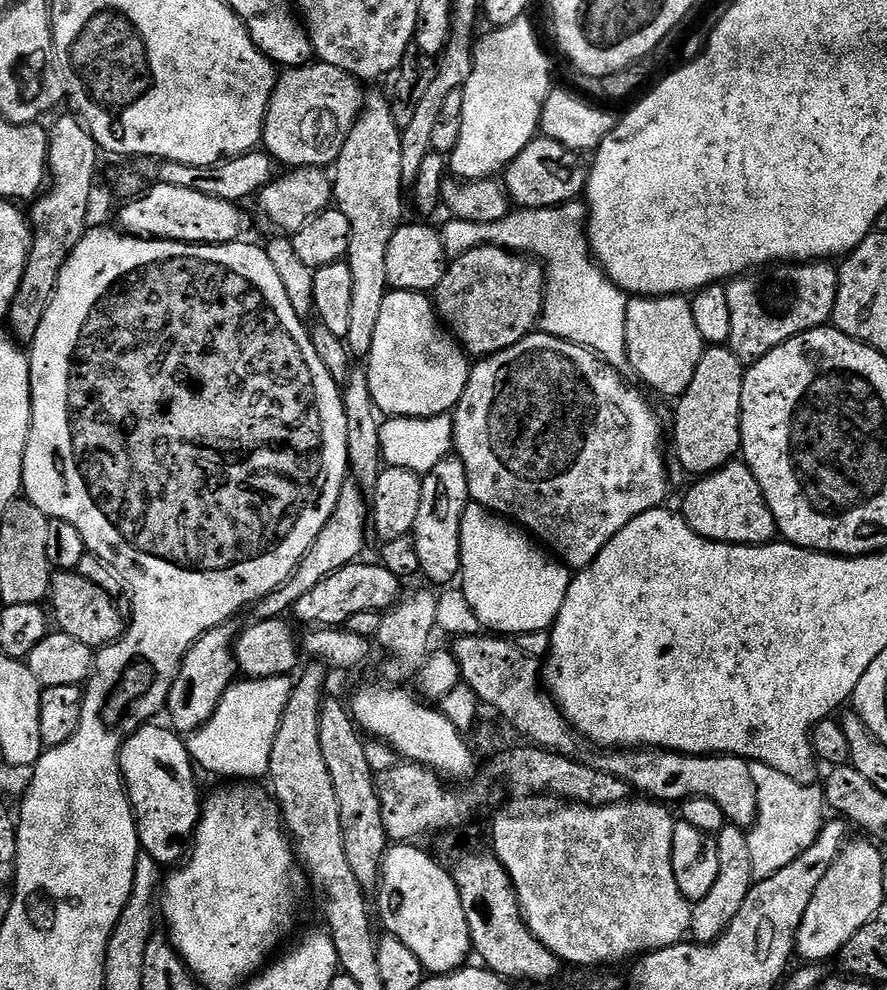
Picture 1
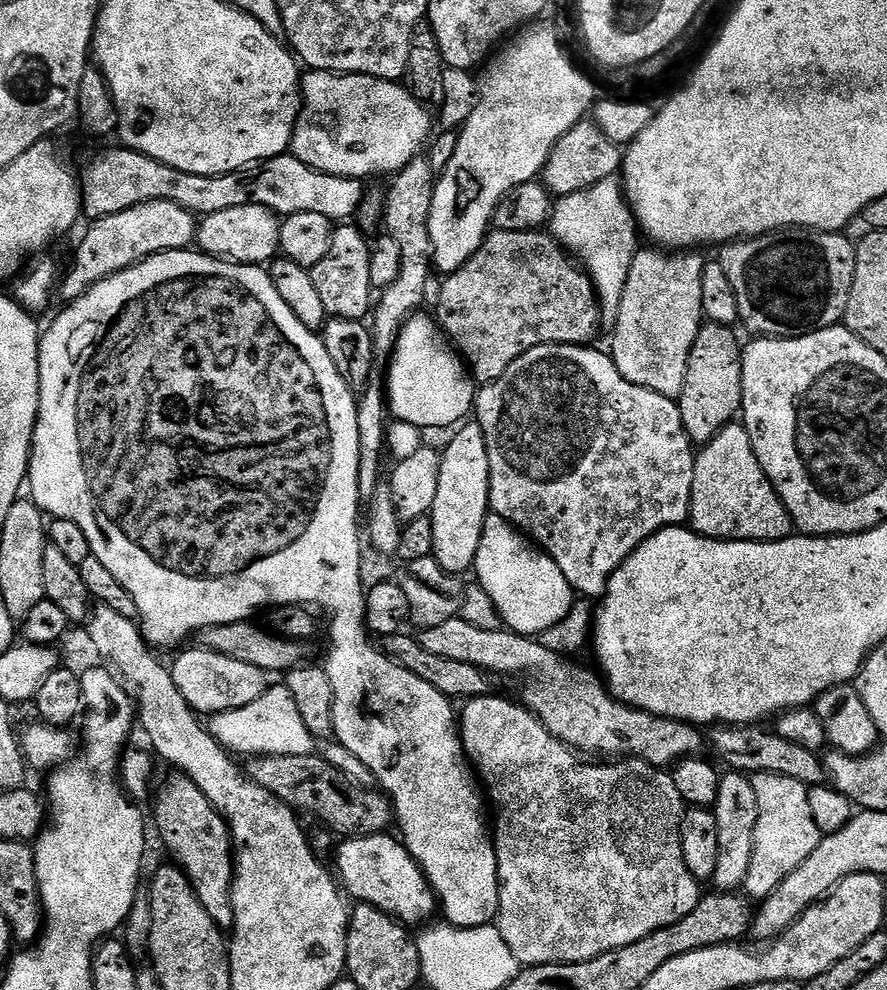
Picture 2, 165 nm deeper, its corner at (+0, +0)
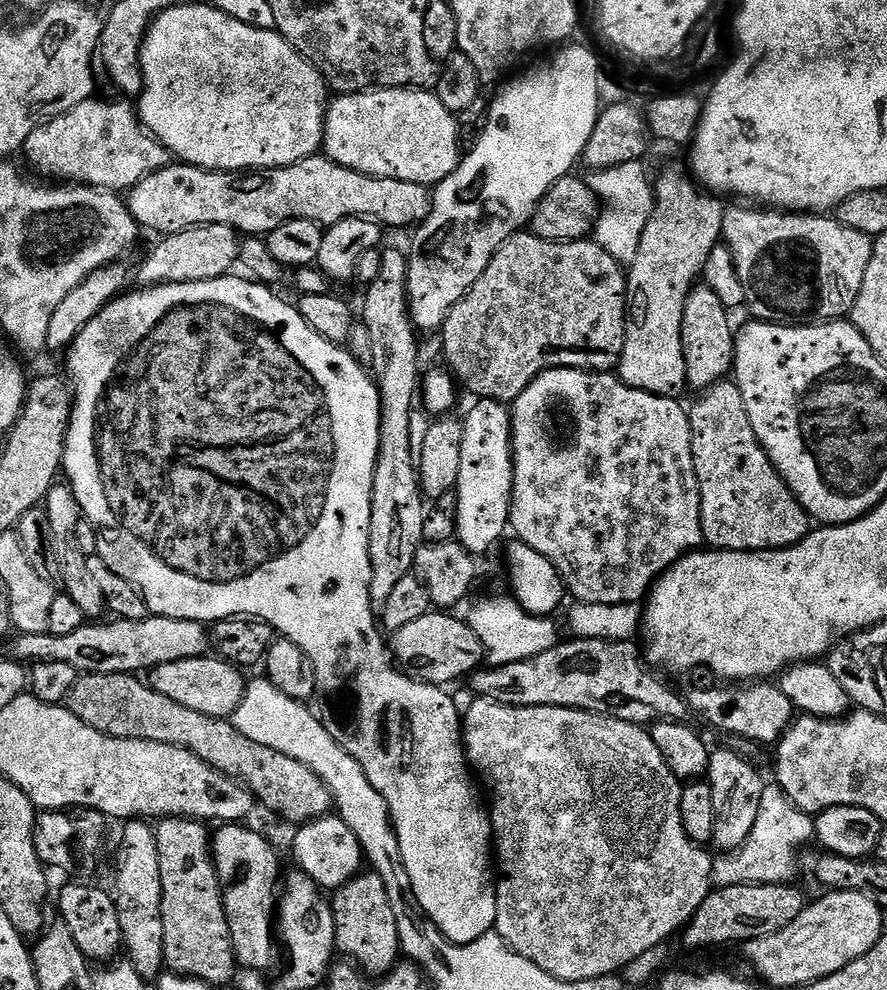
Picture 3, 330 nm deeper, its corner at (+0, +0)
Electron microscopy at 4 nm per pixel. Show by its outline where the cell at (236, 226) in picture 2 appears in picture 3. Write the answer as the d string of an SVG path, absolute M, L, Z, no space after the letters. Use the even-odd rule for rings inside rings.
M204 224L201 228L182 230L173 236L165 236L161 244L140 264L141 285L185 284L212 280L221 275L231 260L238 256L238 236L224 224Z

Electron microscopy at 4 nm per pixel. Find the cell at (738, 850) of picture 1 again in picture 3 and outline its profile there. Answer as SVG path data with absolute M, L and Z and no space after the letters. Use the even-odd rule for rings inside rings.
M712 752L712 760L708 763L706 783L714 794L714 814L716 825L712 835L712 844L724 849L725 853L732 854L741 849L754 822L758 819L759 803L762 802L766 780L756 773L756 768L748 760L743 760L736 752Z

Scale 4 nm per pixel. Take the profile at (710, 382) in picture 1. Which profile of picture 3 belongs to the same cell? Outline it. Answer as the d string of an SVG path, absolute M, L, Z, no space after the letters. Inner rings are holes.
M702 282L697 283L686 298L686 306L682 310L682 350L688 371L687 387L707 390L715 387L725 379L724 376L733 371L736 363L737 333L732 332L732 324L728 321L730 309L718 299L718 294L710 290Z

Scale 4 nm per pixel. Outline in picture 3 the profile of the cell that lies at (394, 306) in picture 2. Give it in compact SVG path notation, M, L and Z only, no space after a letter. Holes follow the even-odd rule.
M384 256L384 265L378 274L378 278L374 278L372 284L367 285L364 296L364 317L362 323L370 332L371 349L374 350L374 364L370 369L371 375L376 382L376 388L380 392L380 445L378 446L378 458L376 459L376 469L374 470L374 486L372 487L372 521L370 522L370 562L372 563L372 581L370 582L370 594L372 595L372 603L376 606L382 606L386 602L386 598L390 598L390 594L394 591L394 586L398 586L398 582L409 579L410 573L413 571L416 563L416 551L424 544L424 517L426 515L426 497L420 491L420 474L418 471L418 456L414 451L412 435L410 434L410 418L414 409L418 404L418 385L422 380L422 371L420 372L420 344L416 341L418 336L417 329L412 323L409 316L408 305L408 260L404 256Z

